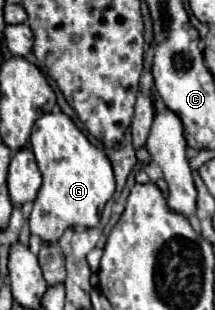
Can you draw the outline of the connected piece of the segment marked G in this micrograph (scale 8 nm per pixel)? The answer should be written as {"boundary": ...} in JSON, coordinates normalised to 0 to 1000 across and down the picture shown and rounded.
{"boundary":[[[195,365],[158,397],[140,468],[195,552],[195,603],[140,687],[140,745],[214,784],[288,765],[298,739],[344,726],[437,732],[484,655],[530,629],[530,558],[474,481],[437,474],[409,442],[344,403],[307,365]]]}

